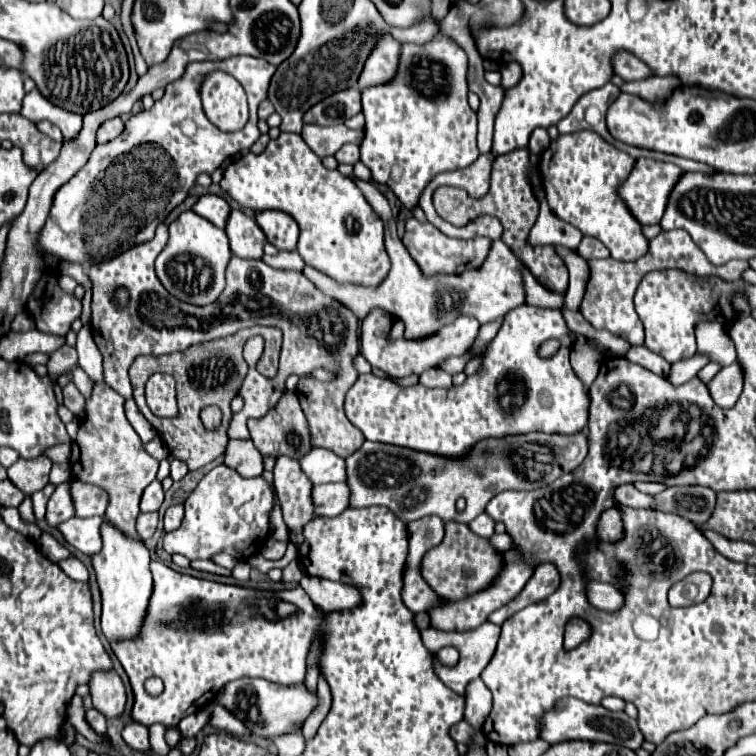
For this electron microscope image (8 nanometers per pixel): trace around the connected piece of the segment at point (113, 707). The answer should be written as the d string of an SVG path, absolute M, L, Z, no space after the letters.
M115 669L95 671L87 685L89 685L89 695L93 701L93 707L97 711L101 711L105 717L119 717L123 713L127 693L125 693L123 681L115 673Z

